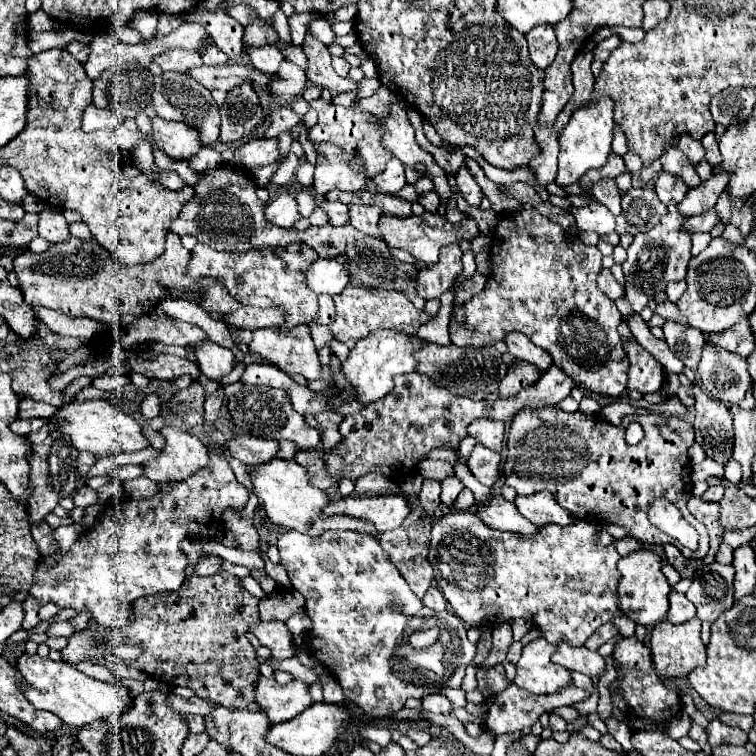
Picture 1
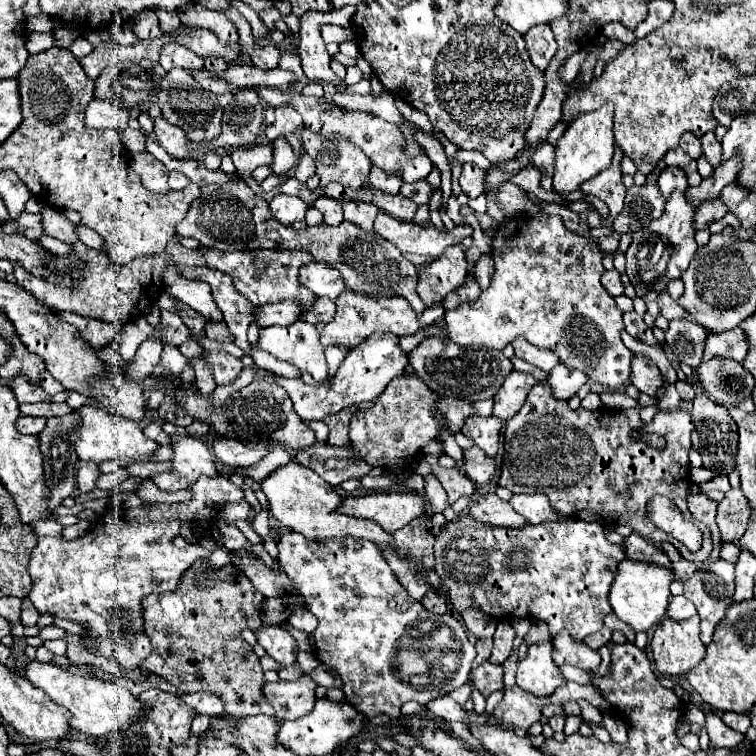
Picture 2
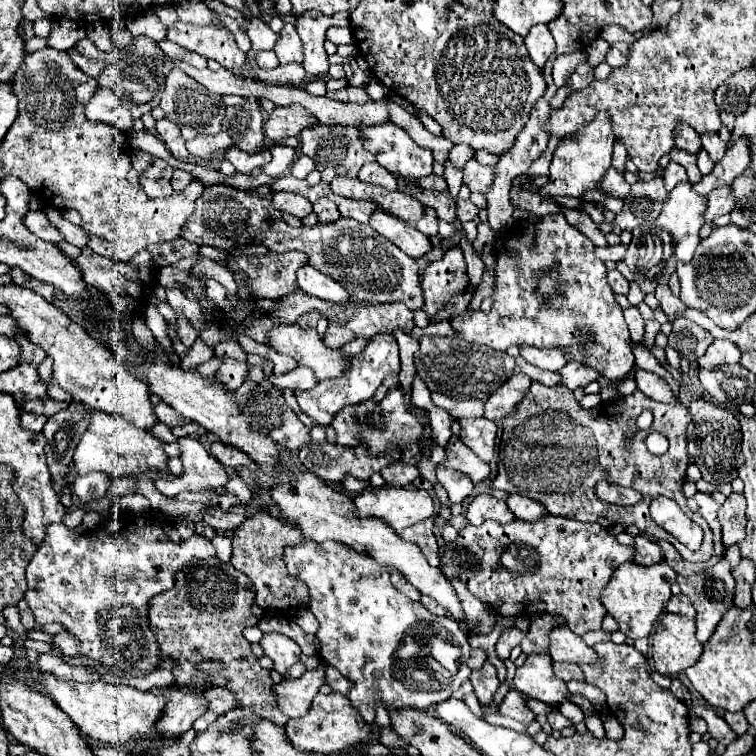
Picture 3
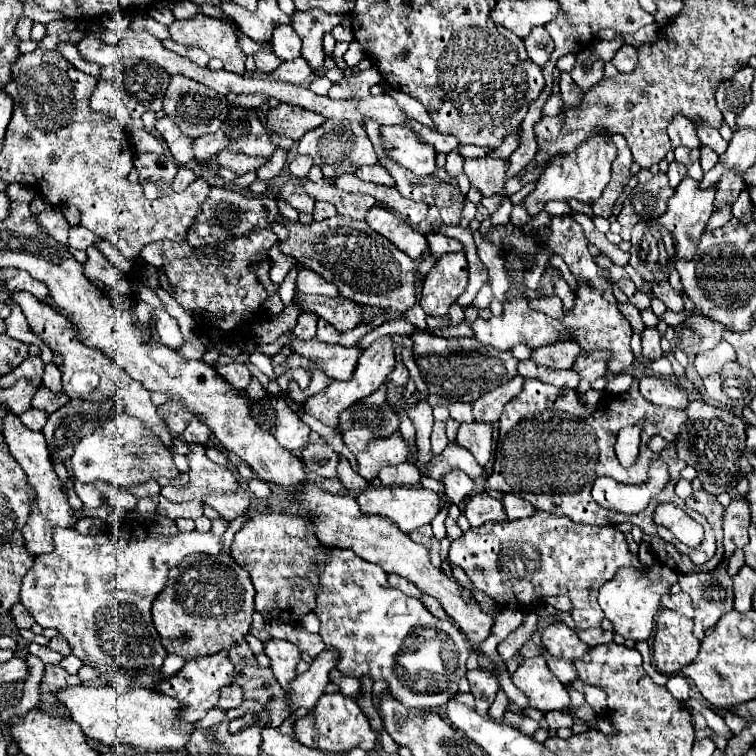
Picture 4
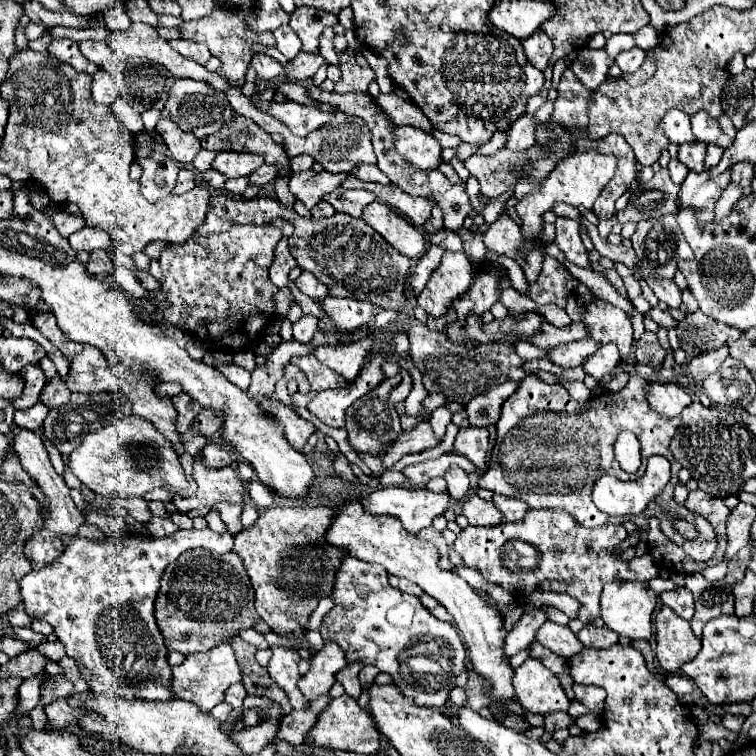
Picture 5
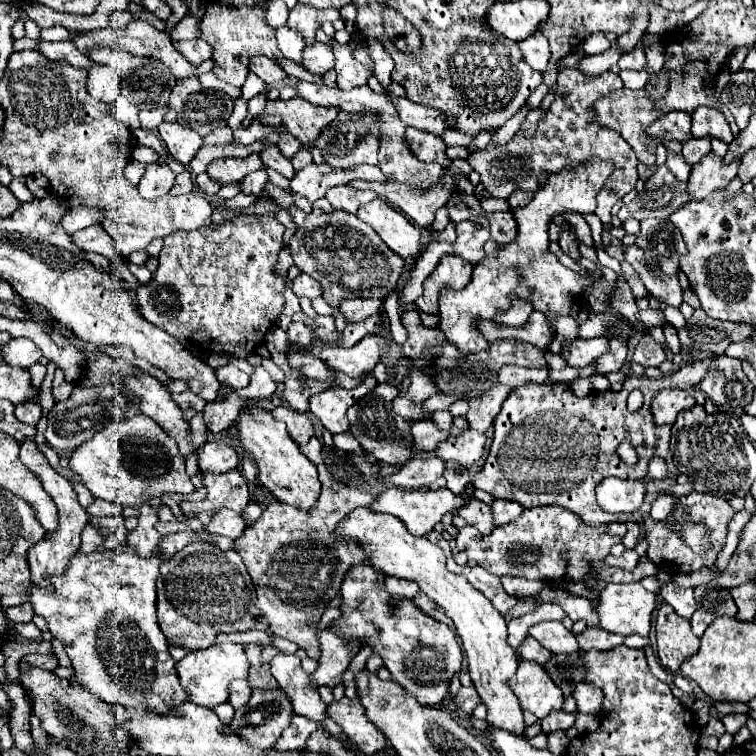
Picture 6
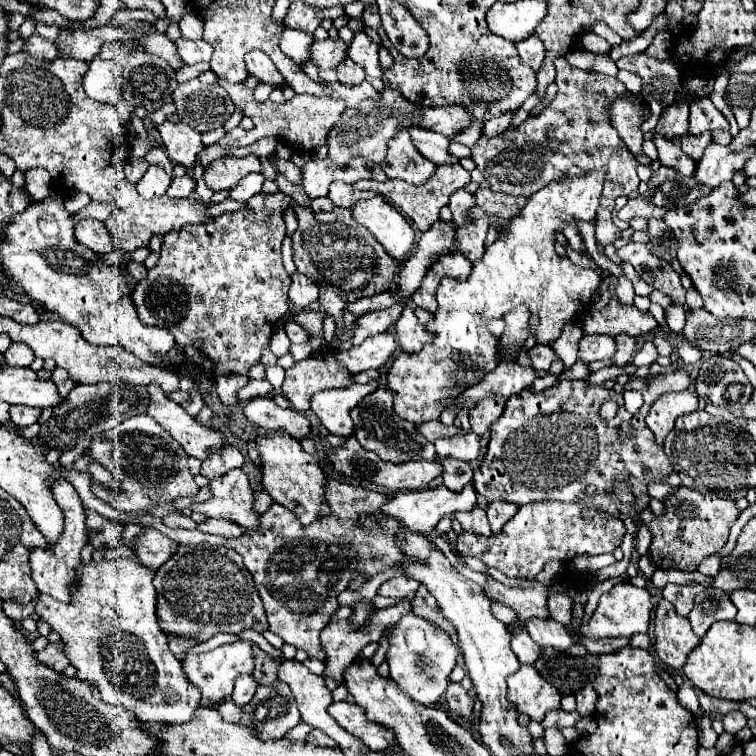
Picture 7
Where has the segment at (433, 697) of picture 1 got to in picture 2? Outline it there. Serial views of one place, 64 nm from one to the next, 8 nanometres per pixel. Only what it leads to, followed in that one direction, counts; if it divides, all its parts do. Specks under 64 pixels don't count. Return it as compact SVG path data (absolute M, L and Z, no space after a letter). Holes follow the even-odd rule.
M440 696L438 700L430 700L426 704L426 708L438 716L438 718L444 718L444 720L460 720L460 722L466 722L466 712L460 704L456 704L450 696Z

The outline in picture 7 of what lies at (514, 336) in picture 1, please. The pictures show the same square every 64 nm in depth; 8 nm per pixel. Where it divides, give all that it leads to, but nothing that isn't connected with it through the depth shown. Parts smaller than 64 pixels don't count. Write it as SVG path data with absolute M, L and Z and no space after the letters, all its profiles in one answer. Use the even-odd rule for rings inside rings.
M584 336L578 342L578 358L580 362L594 362L594 360L604 360L604 358L612 358L616 352L616 344L612 336Z

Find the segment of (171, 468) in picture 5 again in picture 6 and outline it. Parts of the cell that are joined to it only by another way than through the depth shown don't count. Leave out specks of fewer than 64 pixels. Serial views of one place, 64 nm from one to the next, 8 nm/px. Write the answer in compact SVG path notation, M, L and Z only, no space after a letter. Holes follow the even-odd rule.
M144 414L114 422L96 432L88 442L72 452L70 470L80 476L80 480L96 498L110 502L114 500L120 506L148 502L152 498L160 498L166 492L194 492L194 486L184 470L184 456L178 452L176 442L166 436L166 432L152 418Z

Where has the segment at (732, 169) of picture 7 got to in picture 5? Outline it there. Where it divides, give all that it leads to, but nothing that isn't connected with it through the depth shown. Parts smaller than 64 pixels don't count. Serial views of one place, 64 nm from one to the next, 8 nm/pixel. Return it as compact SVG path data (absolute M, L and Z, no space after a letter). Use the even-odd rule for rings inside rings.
M708 170L696 174L688 172L686 180L680 186L680 196L678 196L678 210L692 208L696 212L696 218L704 224L714 218L714 204L720 198L722 190L730 182L730 170L724 174L710 178Z

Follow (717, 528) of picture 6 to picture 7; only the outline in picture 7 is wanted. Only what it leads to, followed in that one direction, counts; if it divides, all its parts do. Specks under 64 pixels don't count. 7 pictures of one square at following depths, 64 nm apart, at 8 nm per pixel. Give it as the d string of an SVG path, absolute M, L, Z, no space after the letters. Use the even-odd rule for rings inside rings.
M680 486L676 494L666 498L666 514L662 518L656 518L650 508L644 508L644 512L640 514L642 522L652 532L652 564L658 568L678 568L686 572L696 570L702 558L716 554L726 544L730 524L738 518L738 514L740 510L736 508L734 500L724 500L714 494L700 494L696 490ZM694 526L702 526L702 534L696 532Z

